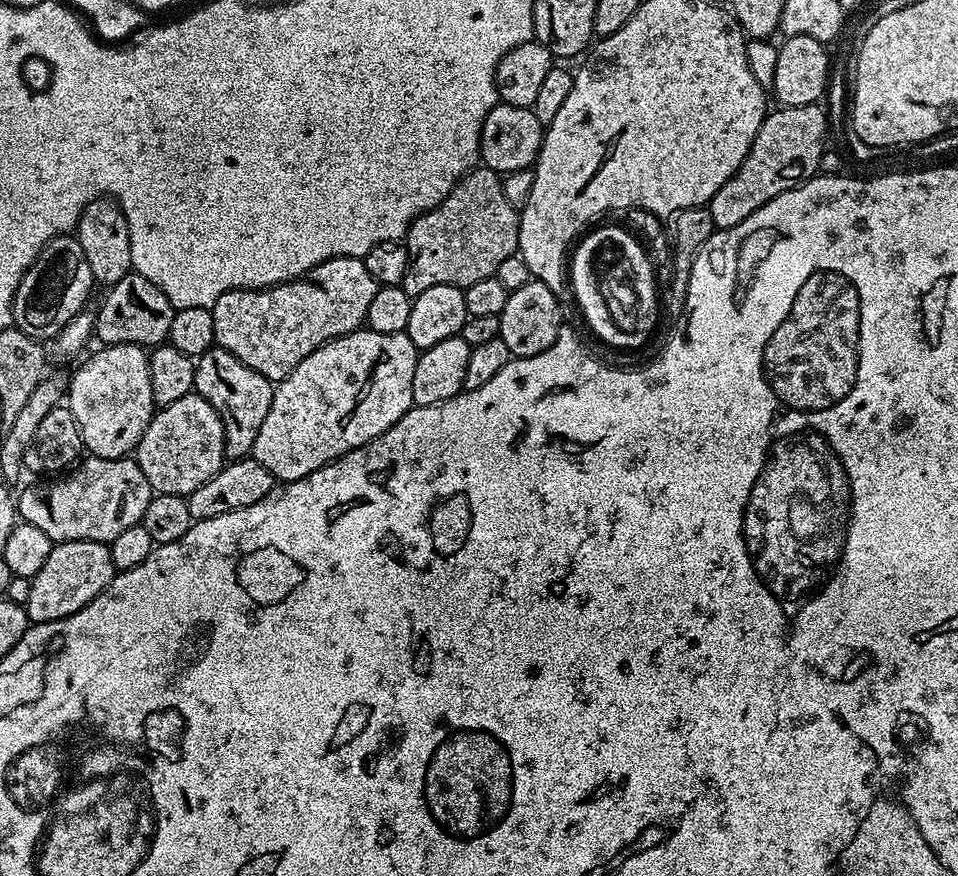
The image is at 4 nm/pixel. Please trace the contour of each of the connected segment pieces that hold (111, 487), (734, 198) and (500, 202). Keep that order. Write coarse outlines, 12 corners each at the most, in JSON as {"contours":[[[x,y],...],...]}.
{"contours":[[[89,455],[18,496],[53,542],[111,542],[154,495],[128,456]],[[769,111],[706,205],[717,229],[820,172],[828,116]],[[477,166],[408,228],[410,297],[517,255],[520,214]]]}

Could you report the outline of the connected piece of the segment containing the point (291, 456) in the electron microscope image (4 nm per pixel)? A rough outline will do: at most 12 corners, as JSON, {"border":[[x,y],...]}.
{"border":[[357,330],[275,385],[250,453],[306,478],[413,408],[407,332]]}

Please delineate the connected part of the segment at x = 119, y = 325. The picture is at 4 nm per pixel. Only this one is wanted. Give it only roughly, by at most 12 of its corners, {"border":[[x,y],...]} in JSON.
{"border":[[128,272],[95,309],[101,345],[165,343],[170,298]]}

